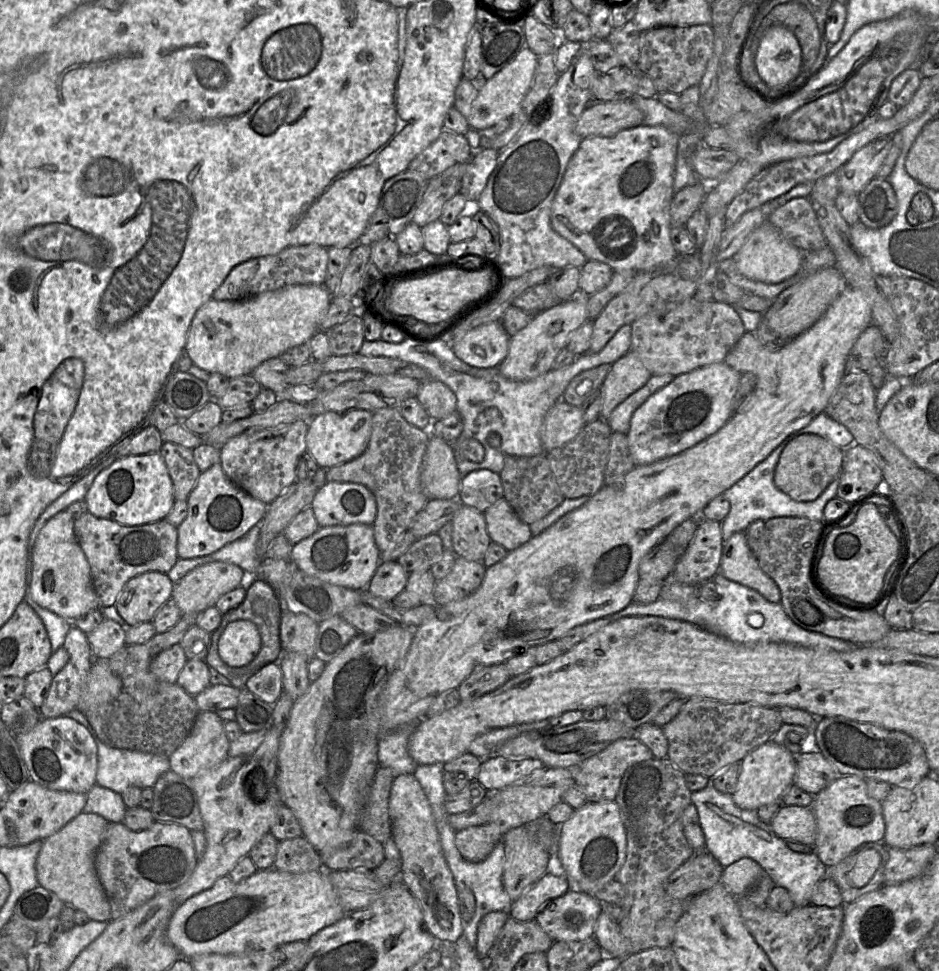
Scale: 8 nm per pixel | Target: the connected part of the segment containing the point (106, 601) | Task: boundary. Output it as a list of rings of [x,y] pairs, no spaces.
[[[87,512],[75,519],[74,531],[88,560],[100,607],[115,605],[130,579],[149,571],[168,573],[178,560],[177,527],[167,519],[139,526],[125,526]]]

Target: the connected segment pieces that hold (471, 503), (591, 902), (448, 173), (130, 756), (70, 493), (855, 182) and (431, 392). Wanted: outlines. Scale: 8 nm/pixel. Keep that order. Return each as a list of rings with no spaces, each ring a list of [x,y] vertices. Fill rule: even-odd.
[[[482,469],[462,477],[458,498],[462,505],[484,513],[493,504],[504,499],[503,493],[500,475]]]
[[[569,890],[549,901],[534,920],[554,940],[581,941],[594,937],[595,925],[604,909],[593,895]]]
[[[467,162],[457,163],[428,181],[422,201],[411,222],[423,228],[440,219],[443,207],[461,188]]]
[[[79,709],[72,710],[66,716],[85,726],[97,745],[98,769],[96,781],[98,785],[111,789],[119,794],[122,794],[130,786],[137,786],[141,789],[152,788],[157,779],[171,769],[168,757],[134,750],[118,749],[105,745],[99,739],[85,714]]]
[[[111,456],[102,461],[94,470],[92,470],[87,476],[72,485],[65,493],[63,493],[56,501],[50,504],[45,511],[40,515],[36,521],[30,537],[27,550],[27,558],[29,558],[29,548],[34,548],[37,536],[45,525],[45,523],[57,513],[66,510],[72,503],[85,500],[86,495],[92,486],[95,478],[106,468],[111,466],[117,457]]]
[[[878,137],[852,155],[836,172],[839,192],[857,195],[876,176],[892,146],[892,137]]]
[[[437,380],[421,382],[416,395],[432,421],[441,420],[457,411],[457,397],[444,383]]]

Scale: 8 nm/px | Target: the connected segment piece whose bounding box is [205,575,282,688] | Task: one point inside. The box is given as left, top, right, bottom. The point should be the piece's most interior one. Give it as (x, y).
(262, 606)

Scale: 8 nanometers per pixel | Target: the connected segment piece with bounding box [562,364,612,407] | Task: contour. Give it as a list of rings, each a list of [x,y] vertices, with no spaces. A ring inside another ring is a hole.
[[[602,364],[576,375],[567,385],[562,400],[569,405],[581,407],[584,402],[601,388],[611,364]]]

